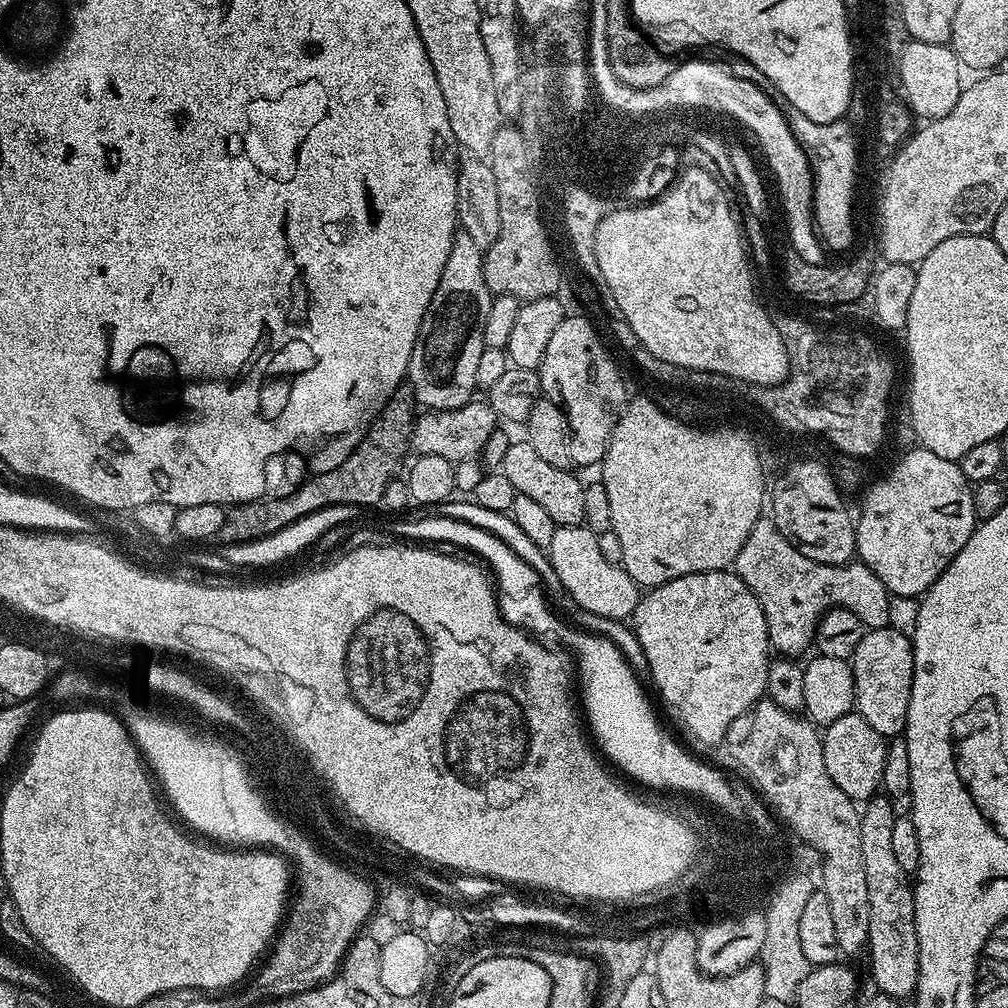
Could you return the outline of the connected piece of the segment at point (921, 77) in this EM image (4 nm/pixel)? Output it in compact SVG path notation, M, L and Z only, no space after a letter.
M909 39L900 52L899 66L898 84L901 89L904 87L903 99L917 117L924 116L925 121L937 120L954 110L954 102L958 102L962 91L962 65L948 44Z

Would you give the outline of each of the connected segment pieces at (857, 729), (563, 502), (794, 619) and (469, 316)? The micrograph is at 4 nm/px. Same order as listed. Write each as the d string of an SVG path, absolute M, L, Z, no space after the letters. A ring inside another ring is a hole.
M853 710L847 712L838 722L827 725L823 729L822 754L826 758L826 771L830 778L849 798L857 802L867 801L877 795L878 789L882 785L882 766L886 766L886 750L888 740L866 718L862 718L860 713Z
M512 442L505 458L502 460L499 471L506 474L510 486L514 486L516 495L530 498L533 502L539 502L546 509L550 518L554 518L557 526L581 526L584 524L586 514L586 498L584 490L585 481L580 481L575 476L575 471L558 466L550 466L550 462L545 462L534 446L527 442Z
M761 518L750 530L750 538L742 550L738 550L738 558L734 565L737 576L746 582L746 586L758 598L762 606L762 614L766 618L766 630L768 631L768 643L773 653L784 658L800 658L803 652L813 647L816 639L816 628L824 613L831 608L845 608L853 611L861 619L865 629L889 627L890 618L890 593L887 586L866 565L859 562L847 564L823 564L814 562L814 558L806 558L802 550L797 548L785 538L778 530L776 523L770 518Z
M457 231L450 246L450 258L442 266L438 290L434 290L434 298L430 298L430 306L422 318L406 380L412 385L417 403L429 411L457 409L468 404L477 391L475 379L485 348L486 314L490 314L494 299L486 286L484 254L470 234Z

